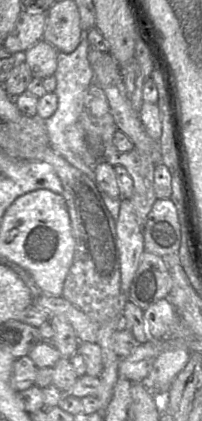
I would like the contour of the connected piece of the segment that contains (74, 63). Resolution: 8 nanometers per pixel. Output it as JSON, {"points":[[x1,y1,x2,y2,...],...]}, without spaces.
{"points":[[82,37,78,47,69,54,58,52,57,68,54,73,56,88,54,94,57,96,58,105,54,114,44,121,50,141,50,147,62,156,70,165,86,174,96,183,94,167,87,166,69,147,65,132,67,127,78,121,85,102,86,91,94,82,94,73,88,61,89,42,86,37]]}

